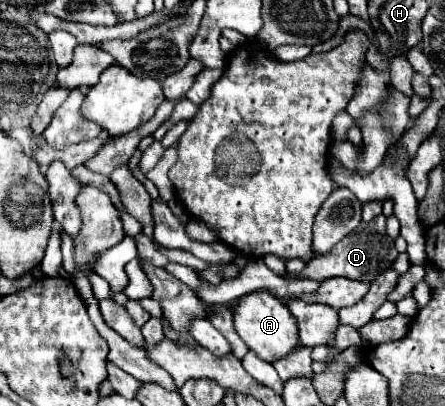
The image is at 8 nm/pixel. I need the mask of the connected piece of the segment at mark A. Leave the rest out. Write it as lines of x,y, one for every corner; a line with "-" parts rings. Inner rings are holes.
252,292
244,294
234,304
234,328
238,336
246,342
246,346
256,352
262,360
274,362
282,356
286,356
294,346
298,346
298,334
296,334
296,320
280,302
276,296
268,292

